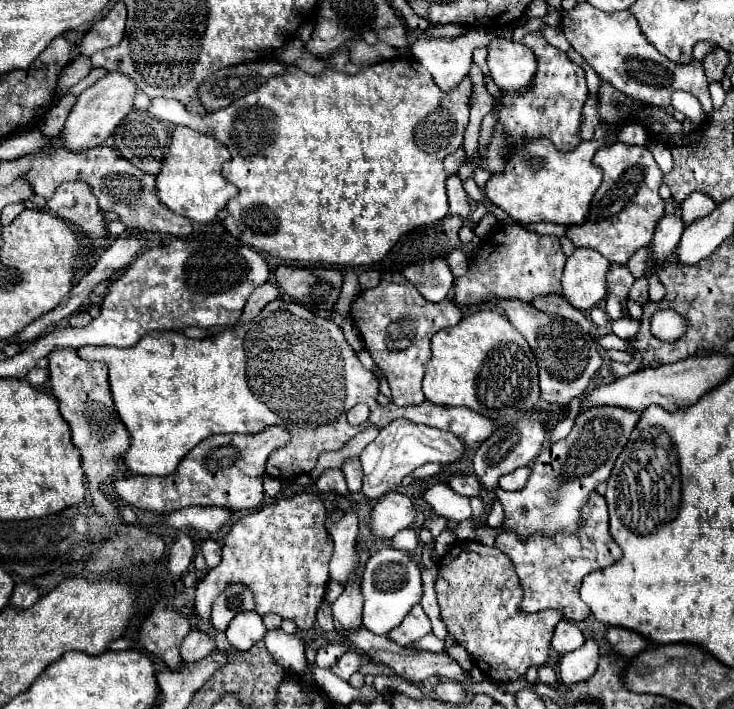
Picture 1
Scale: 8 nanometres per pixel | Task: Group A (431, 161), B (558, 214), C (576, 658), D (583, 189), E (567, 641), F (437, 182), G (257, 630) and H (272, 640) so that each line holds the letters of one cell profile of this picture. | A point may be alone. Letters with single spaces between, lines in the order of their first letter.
A F
B D
C
E
G
H

